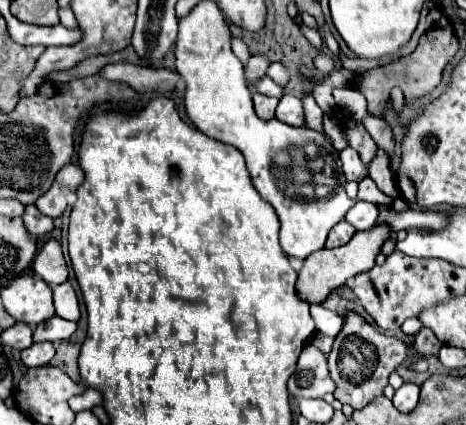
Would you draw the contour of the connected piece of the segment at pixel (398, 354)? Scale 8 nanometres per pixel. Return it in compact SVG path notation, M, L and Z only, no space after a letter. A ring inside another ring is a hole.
M345 311L345 315L343 315L343 327L341 327L339 335L335 337L331 353L327 355L329 373L331 373L331 379L337 385L335 399L339 399L341 403L351 405L353 409L363 409L373 399L377 399L379 395L383 395L383 389L387 385L389 375L393 371L397 371L401 363L411 361L413 355L417 355L417 353L421 357L437 355L439 347L443 347L443 343L439 343L439 339L435 339L435 333L431 329L423 327L421 331L417 331L413 335L413 343L407 345L407 343L403 343L397 337L379 333L359 313Z

